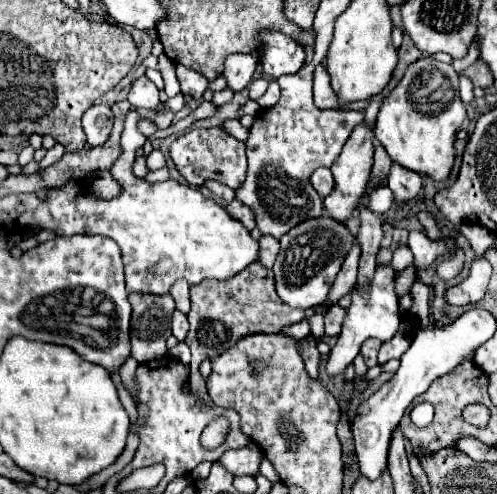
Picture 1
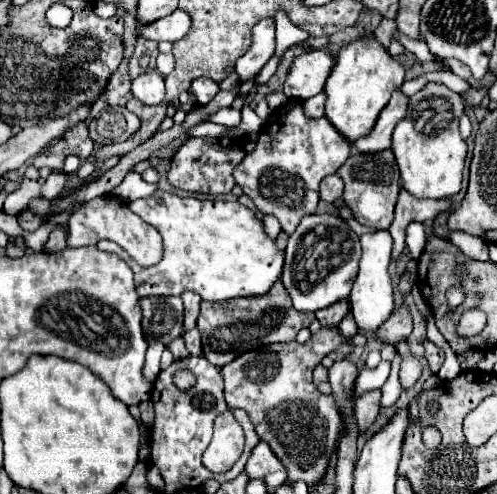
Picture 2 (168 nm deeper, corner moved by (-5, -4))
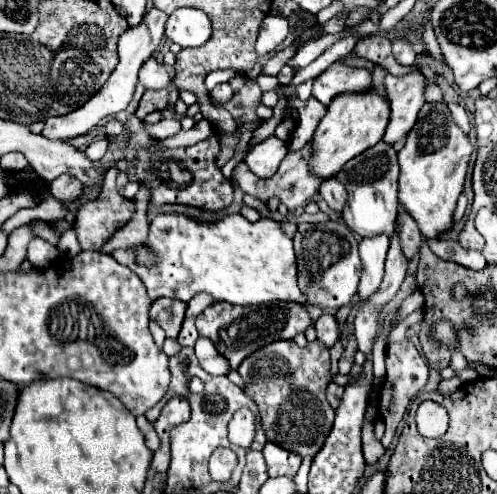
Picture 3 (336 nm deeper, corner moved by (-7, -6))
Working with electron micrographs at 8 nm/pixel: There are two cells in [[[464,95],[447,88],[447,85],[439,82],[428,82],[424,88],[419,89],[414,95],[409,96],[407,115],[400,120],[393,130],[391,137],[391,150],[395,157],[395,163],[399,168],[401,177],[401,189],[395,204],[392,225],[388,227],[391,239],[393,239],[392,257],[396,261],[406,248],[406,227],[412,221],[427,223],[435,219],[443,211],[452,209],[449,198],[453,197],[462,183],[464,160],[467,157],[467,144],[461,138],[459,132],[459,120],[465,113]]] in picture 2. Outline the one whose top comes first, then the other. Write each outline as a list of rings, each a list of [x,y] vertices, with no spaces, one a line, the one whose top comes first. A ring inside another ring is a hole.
[[[428,82],[424,88],[409,96],[407,115],[393,130],[391,150],[399,168],[401,185],[405,191],[419,199],[449,200],[458,191],[462,183],[464,160],[467,157],[467,144],[459,132],[459,120],[465,113],[464,95],[447,88],[439,82]]]
[[[403,186],[395,204],[392,225],[388,227],[391,239],[393,239],[392,257],[396,261],[406,248],[406,227],[412,221],[427,223],[435,219],[443,211],[452,209],[449,200],[419,199],[405,191]]]

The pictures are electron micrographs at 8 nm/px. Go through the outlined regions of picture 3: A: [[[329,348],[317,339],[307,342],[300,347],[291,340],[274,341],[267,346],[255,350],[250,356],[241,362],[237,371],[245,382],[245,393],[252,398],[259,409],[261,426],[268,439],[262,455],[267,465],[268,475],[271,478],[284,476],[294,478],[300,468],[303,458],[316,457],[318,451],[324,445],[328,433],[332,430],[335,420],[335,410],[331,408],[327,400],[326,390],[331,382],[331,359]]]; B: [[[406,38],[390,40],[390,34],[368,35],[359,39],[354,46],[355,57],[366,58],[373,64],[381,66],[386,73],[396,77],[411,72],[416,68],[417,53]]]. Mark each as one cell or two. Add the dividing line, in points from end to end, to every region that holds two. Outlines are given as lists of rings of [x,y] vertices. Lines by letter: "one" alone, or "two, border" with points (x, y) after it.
A: two, border (268, 440), (274, 441), (285, 449), (297, 453), (302, 459)
B: two, border (392, 41), (390, 44), (392, 56), (400, 64), (413, 67)

